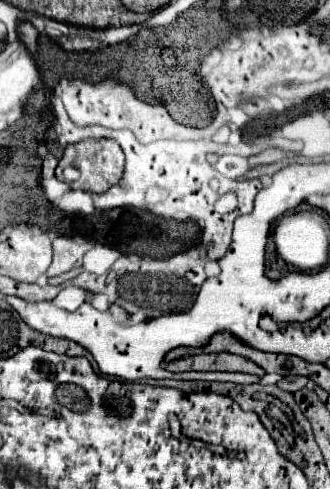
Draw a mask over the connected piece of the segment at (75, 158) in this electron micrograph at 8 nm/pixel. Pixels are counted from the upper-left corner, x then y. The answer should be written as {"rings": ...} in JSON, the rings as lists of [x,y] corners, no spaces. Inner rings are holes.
{"rings":[[[84,140],[66,148],[56,168],[58,180],[64,180],[62,170],[66,166],[80,170],[80,178],[68,182],[72,188],[102,194],[120,182],[124,174],[124,154],[114,140]]]}

